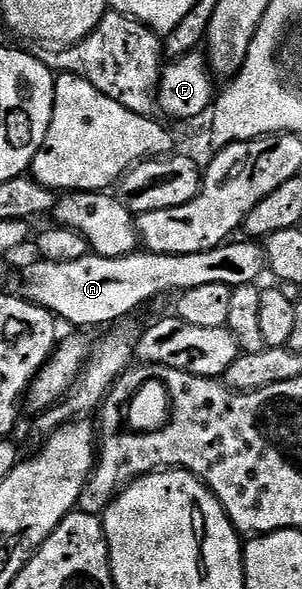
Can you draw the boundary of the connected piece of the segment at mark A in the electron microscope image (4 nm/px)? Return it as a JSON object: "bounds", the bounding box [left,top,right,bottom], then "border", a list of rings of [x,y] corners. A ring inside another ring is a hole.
{"bounds":[23,240,268,327],"border":[[[229,240],[223,246],[197,254],[150,254],[137,252],[121,258],[107,258],[88,253],[82,260],[45,262],[36,260],[24,270],[23,297],[51,310],[57,319],[73,322],[73,327],[104,326],[116,322],[139,306],[147,304],[159,294],[168,294],[199,288],[201,284],[226,284],[241,286],[259,283],[268,270],[268,257],[263,245],[256,240],[236,242]]]}

